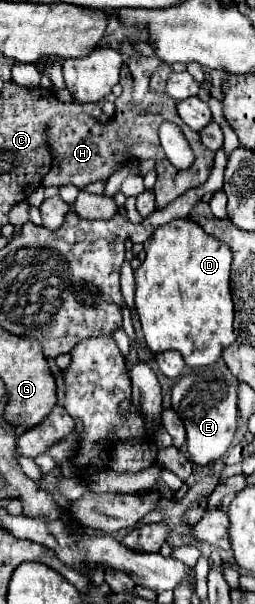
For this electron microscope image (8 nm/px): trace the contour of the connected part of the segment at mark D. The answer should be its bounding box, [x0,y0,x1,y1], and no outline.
[134,218,236,368]

